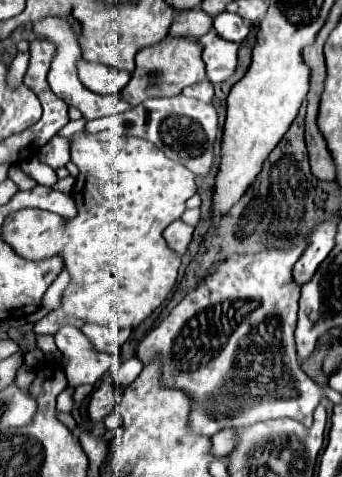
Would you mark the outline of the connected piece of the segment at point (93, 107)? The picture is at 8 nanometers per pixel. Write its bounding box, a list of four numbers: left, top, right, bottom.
[34,16,130,120]

